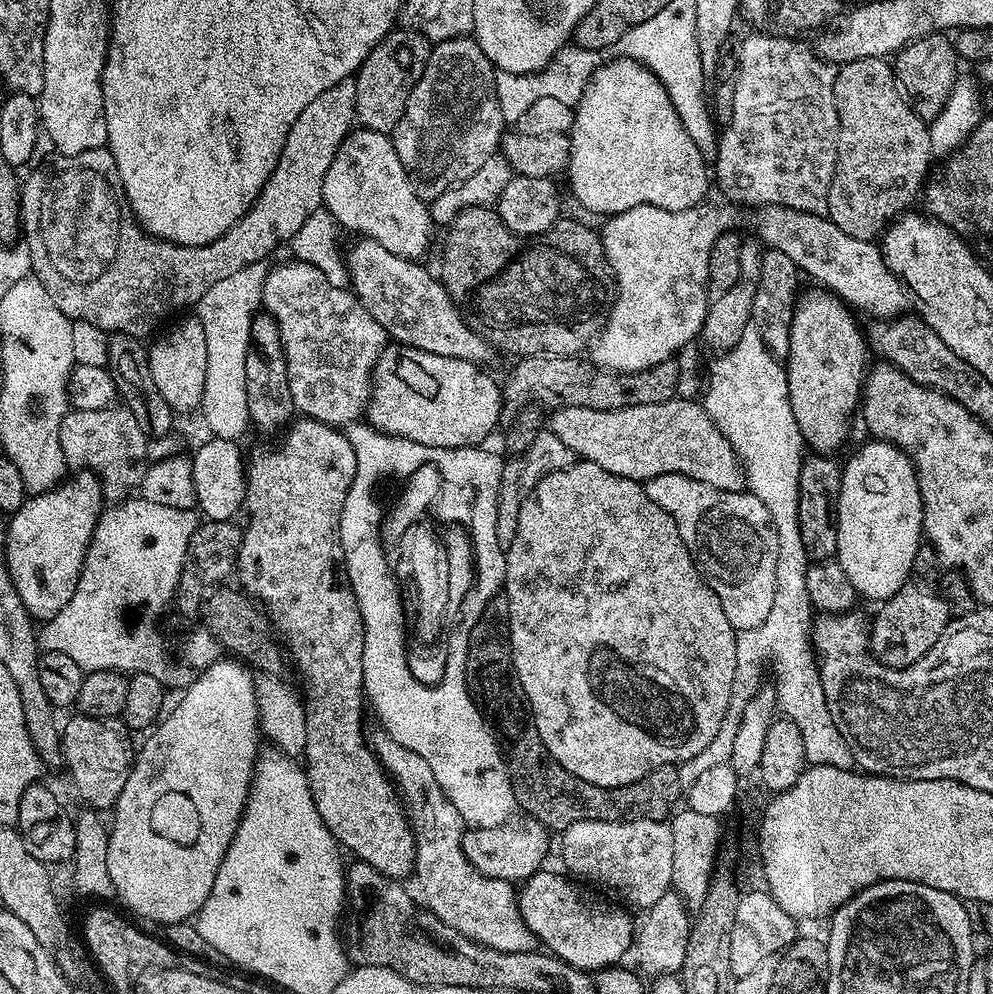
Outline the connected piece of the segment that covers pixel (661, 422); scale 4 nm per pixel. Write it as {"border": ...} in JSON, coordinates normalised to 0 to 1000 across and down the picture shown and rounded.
{"border":[[[682,400],[655,408],[630,408],[626,412],[593,412],[569,406],[551,420],[551,430],[581,461],[593,463],[614,477],[644,483],[663,477],[687,477],[716,491],[748,495],[749,472],[735,445],[719,429],[708,405]]]}

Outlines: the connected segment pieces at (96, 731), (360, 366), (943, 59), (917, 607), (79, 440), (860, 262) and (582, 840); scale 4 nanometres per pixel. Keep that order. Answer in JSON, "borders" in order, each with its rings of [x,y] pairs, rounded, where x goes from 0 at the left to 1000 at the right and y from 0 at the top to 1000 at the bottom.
{"borders":[[[[76,718],[62,728],[63,772],[73,780],[77,797],[93,815],[116,814],[119,799],[127,791],[127,783],[133,774],[135,748],[130,733],[120,723],[100,724],[94,720]]],[[[297,260],[298,262],[290,262],[287,266],[282,266],[279,270],[275,269],[270,275],[266,291],[264,292],[264,310],[276,320],[276,324],[280,324],[280,336],[284,340],[284,348],[288,356],[288,372],[292,380],[292,396],[296,400],[296,408],[298,414],[305,416],[309,422],[319,423],[325,427],[333,427],[335,429],[345,429],[362,424],[368,418],[371,409],[371,401],[375,398],[375,373],[379,370],[379,366],[383,362],[383,357],[392,349],[393,339],[391,333],[383,327],[380,322],[365,308],[365,304],[360,300],[359,295],[349,289],[333,286],[328,280],[328,276],[324,276],[324,272],[320,272],[314,266],[305,260]]],[[[951,34],[930,36],[901,53],[902,82],[914,98],[918,109],[932,123],[939,122],[957,99],[959,89],[965,79],[963,64],[965,65],[963,45]]],[[[921,586],[910,589],[894,604],[885,609],[882,621],[877,621],[874,638],[874,654],[881,664],[894,669],[895,673],[915,672],[924,662],[928,662],[945,646],[947,639],[955,633],[957,627],[957,609],[950,599],[942,600],[935,592],[925,592]]],[[[127,408],[103,412],[70,412],[60,427],[60,452],[65,468],[73,473],[95,476],[110,500],[125,501],[140,492],[145,475],[151,468],[149,446],[149,436],[143,433],[143,429],[139,429],[139,421],[135,421]]],[[[770,205],[761,217],[765,225],[773,228],[773,246],[784,252],[800,264],[807,275],[819,278],[823,287],[842,295],[851,306],[863,315],[871,314],[874,320],[901,320],[915,309],[916,299],[906,281],[894,271],[890,258],[879,242],[856,239],[844,231],[833,217],[821,217],[785,205]]],[[[587,825],[567,834],[565,841],[568,842],[564,845],[564,861],[573,873],[571,876],[577,882],[597,885],[621,897],[629,905],[625,906],[637,914],[655,914],[677,893],[679,839],[676,828],[669,825]]]]}

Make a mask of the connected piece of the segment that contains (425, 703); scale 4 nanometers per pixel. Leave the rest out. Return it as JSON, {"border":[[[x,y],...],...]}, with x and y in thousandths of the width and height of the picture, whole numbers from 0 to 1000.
{"border":[[[359,491],[359,499],[348,497],[342,548],[346,554],[346,576],[350,578],[352,590],[356,594],[356,602],[361,606],[361,614],[365,618],[367,631],[367,653],[365,654],[365,678],[367,679],[367,699],[370,707],[379,715],[383,723],[382,731],[401,746],[401,751],[409,751],[409,755],[417,755],[417,759],[425,759],[429,763],[441,791],[449,799],[449,803],[461,815],[468,830],[475,833],[502,832],[515,826],[522,810],[518,803],[518,795],[514,791],[512,775],[508,771],[508,762],[504,759],[504,747],[487,725],[487,719],[480,714],[471,697],[471,687],[463,688],[463,668],[469,670],[471,653],[467,644],[458,640],[455,644],[455,676],[451,676],[451,684],[447,684],[447,692],[439,692],[439,696],[431,696],[431,692],[419,692],[415,681],[419,678],[407,672],[407,655],[403,652],[403,608],[399,608],[400,576],[395,576],[395,567],[387,556],[385,535],[375,535],[375,515],[367,515],[367,497],[365,491]]]}

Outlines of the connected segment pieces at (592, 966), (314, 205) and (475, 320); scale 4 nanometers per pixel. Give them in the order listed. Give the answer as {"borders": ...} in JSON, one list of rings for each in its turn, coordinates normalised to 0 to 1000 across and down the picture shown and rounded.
{"borders":[[[[543,875],[538,880],[527,886],[522,897],[524,919],[541,947],[563,966],[569,966],[574,972],[585,974],[587,978],[599,980],[606,974],[615,974],[623,971],[628,961],[633,961],[638,950],[638,930],[636,934],[637,919],[631,912],[616,914],[608,905],[600,901],[587,901],[571,880],[563,881],[560,877]]],[[[351,78],[340,82],[336,87],[332,87],[332,91],[324,91],[324,95],[320,95],[320,99],[316,99],[316,103],[312,103],[312,107],[308,107],[308,111],[304,111],[304,115],[300,115],[300,119],[296,119],[296,127],[292,127],[292,131],[288,135],[288,147],[284,147],[284,155],[280,159],[280,167],[276,167],[276,175],[272,175],[272,179],[268,183],[268,187],[264,187],[264,191],[260,195],[260,199],[254,205],[251,213],[247,213],[244,220],[236,227],[232,227],[232,231],[228,231],[228,235],[224,235],[224,239],[220,239],[210,245],[203,247],[183,247],[176,245],[170,241],[160,241],[157,237],[152,237],[149,233],[141,228],[137,222],[137,216],[133,214],[133,208],[129,206],[129,200],[125,194],[123,183],[119,179],[119,167],[115,163],[113,154],[108,148],[96,149],[95,151],[87,151],[87,155],[75,155],[74,157],[53,156],[51,159],[37,164],[33,173],[28,178],[23,178],[22,188],[20,191],[20,224],[22,226],[22,241],[30,256],[30,264],[32,265],[31,277],[38,280],[38,284],[42,284],[42,288],[46,288],[46,296],[50,296],[50,300],[54,300],[54,308],[58,308],[58,312],[62,312],[62,316],[66,316],[69,322],[82,322],[83,324],[91,324],[91,328],[99,328],[103,333],[116,336],[122,334],[128,338],[148,339],[148,334],[160,324],[164,318],[172,316],[176,310],[189,310],[200,306],[203,296],[207,296],[207,292],[211,292],[211,288],[216,288],[216,284],[220,284],[224,280],[237,276],[238,273],[244,272],[253,266],[260,266],[269,263],[270,257],[281,247],[282,244],[293,242],[295,237],[300,235],[300,231],[304,231],[304,223],[308,223],[308,219],[312,219],[312,215],[323,212],[326,196],[324,195],[324,183],[328,179],[328,171],[334,166],[334,161],[338,158],[338,153],[342,149],[342,144],[346,142],[347,137],[355,132],[359,120],[359,81]]],[[[473,208],[465,210],[455,223],[450,226],[451,238],[447,241],[447,255],[443,258],[443,274],[441,281],[453,296],[453,300],[459,306],[460,312],[466,318],[469,325],[474,328],[483,339],[491,343],[496,351],[505,350],[513,354],[516,360],[537,358],[538,356],[554,356],[555,358],[579,358],[587,355],[595,347],[596,343],[604,337],[604,332],[612,323],[612,314],[620,303],[620,284],[616,281],[616,274],[612,270],[612,264],[608,261],[608,248],[604,242],[603,232],[598,228],[591,229],[584,221],[571,221],[565,219],[554,230],[541,237],[523,237],[518,235],[506,223],[506,219],[499,214],[498,208]]]]}

